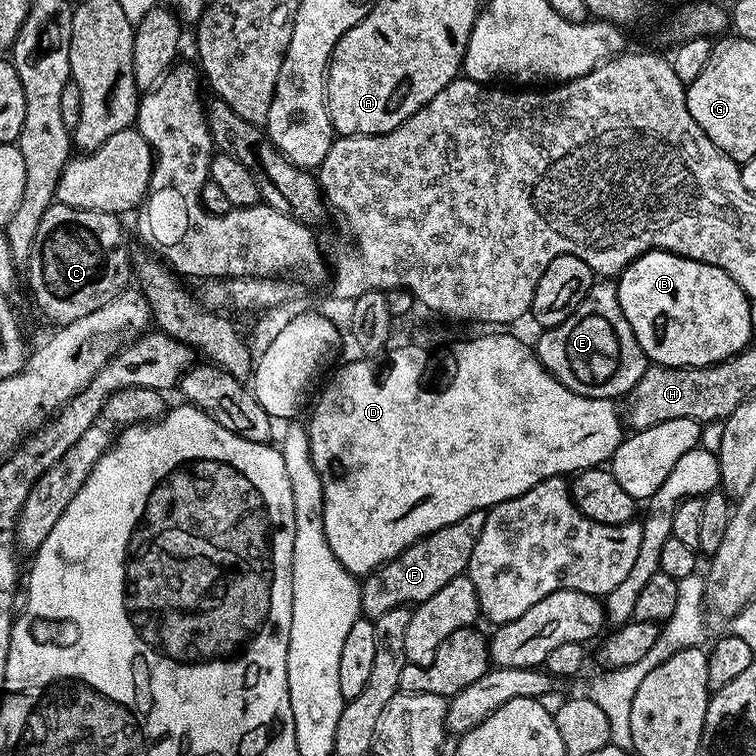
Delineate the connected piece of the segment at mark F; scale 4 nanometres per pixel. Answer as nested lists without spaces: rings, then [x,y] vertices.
[[[487,511],[471,512],[458,522],[450,522],[450,526],[442,526],[442,530],[434,530],[414,542],[402,554],[393,560],[387,560],[381,568],[376,568],[363,577],[360,585],[360,610],[365,617],[375,618],[386,614],[386,610],[394,610],[405,606],[415,606],[426,602],[450,578],[465,575],[470,554],[474,554],[474,542],[478,542],[478,534],[482,534],[482,526],[486,526]]]

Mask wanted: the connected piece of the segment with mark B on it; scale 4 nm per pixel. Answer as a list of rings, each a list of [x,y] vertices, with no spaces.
[[[648,252],[633,264],[626,265],[615,285],[622,314],[626,314],[626,322],[630,322],[634,338],[638,338],[638,346],[642,346],[651,363],[665,364],[667,368],[707,368],[709,364],[729,360],[753,343],[753,301],[749,300],[742,286],[738,286],[726,270],[718,270],[718,266],[687,260],[672,252]]]

